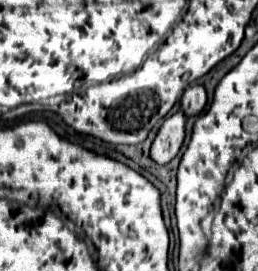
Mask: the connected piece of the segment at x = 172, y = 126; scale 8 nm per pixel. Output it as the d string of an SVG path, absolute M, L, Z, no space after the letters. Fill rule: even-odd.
M182 112L172 114L160 126L152 146L150 146L150 160L156 164L168 164L180 150L184 142L184 122L186 116Z

